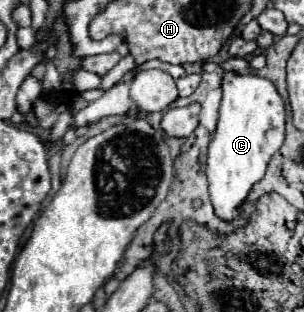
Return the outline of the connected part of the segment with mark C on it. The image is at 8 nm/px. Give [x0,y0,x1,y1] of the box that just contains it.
[207,72,285,222]

